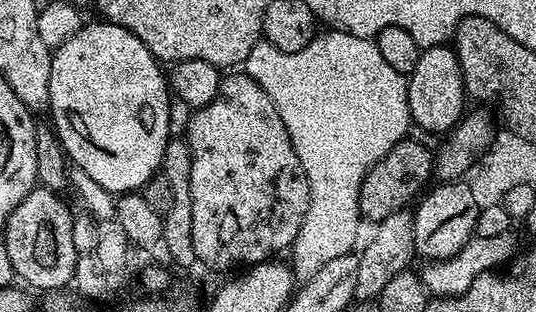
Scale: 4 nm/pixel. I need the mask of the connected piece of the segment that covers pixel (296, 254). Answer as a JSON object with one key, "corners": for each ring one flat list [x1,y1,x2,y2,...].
{"corners":[[337,29,317,32,302,51,289,53,261,39,244,60,242,69,254,83,264,88,266,95,270,95,308,180,308,210,290,246,290,265,295,280,303,283,318,275,330,259,353,252,352,244,362,224,360,188,368,170,409,136,412,116,408,110,408,79,382,59,382,51,378,51,373,38,350,35]]}

